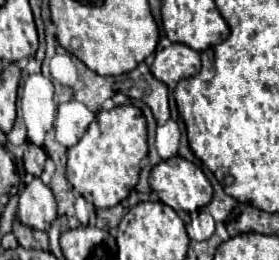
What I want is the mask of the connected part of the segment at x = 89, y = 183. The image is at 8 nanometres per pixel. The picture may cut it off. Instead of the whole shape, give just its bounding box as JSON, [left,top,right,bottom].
[66,104,146,208]

